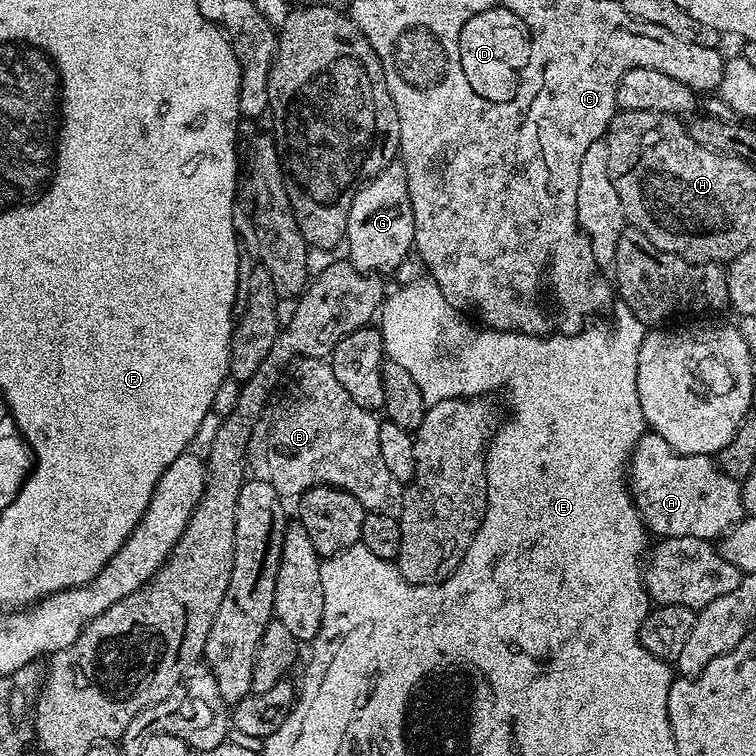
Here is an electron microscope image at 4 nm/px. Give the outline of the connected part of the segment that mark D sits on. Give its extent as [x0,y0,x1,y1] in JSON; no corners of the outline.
[458,6,522,100]

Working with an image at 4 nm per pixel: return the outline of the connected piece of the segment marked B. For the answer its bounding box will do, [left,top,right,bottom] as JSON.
[267,358,406,516]

